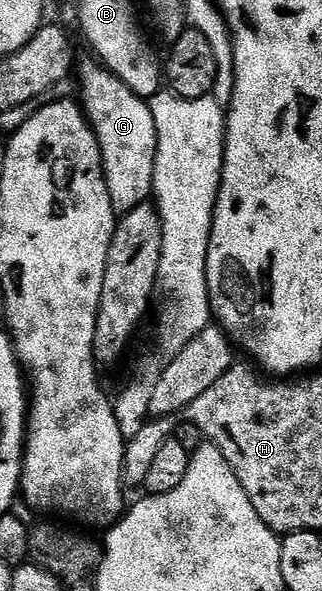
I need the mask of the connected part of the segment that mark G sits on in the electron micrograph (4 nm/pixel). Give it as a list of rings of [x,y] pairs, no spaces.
[[[92,62],[79,67],[79,102],[99,141],[101,164],[113,210],[124,213],[146,202],[153,193],[157,145],[155,119],[146,100],[127,89],[127,85],[123,85],[123,81],[102,67],[100,62]]]

